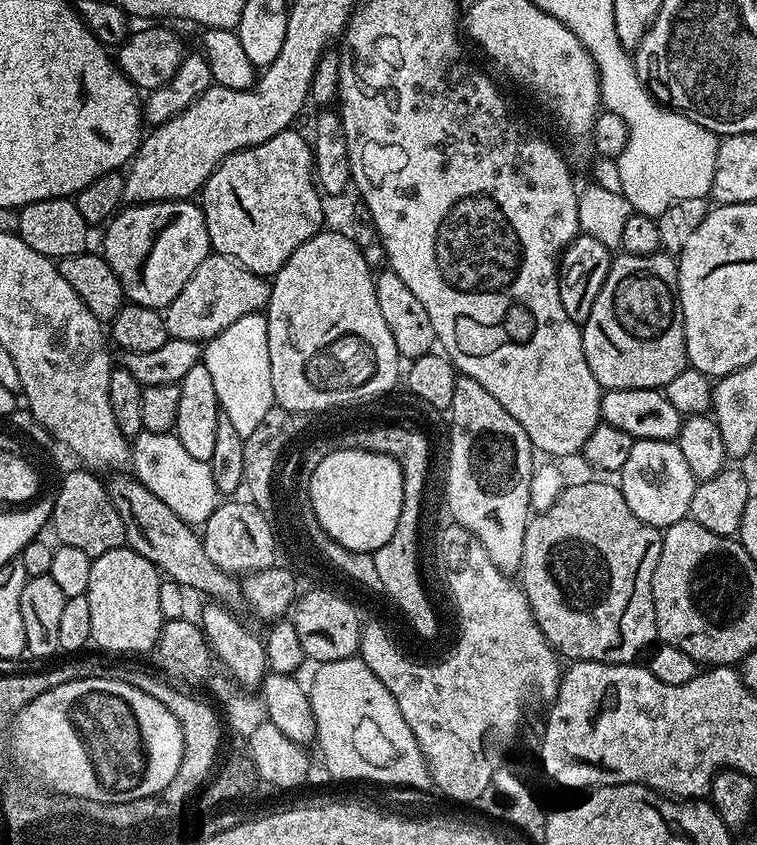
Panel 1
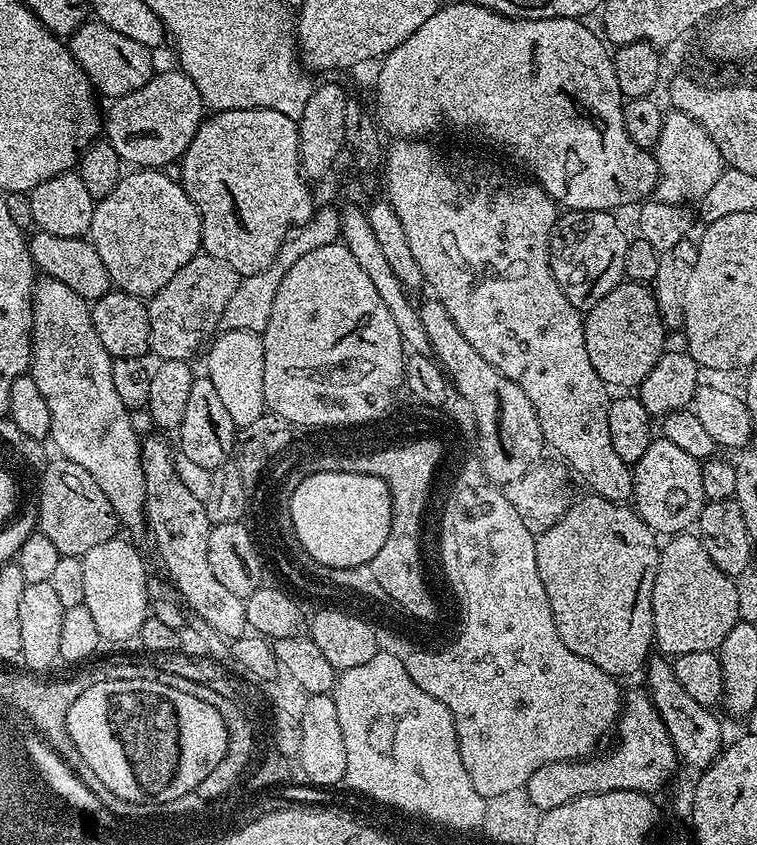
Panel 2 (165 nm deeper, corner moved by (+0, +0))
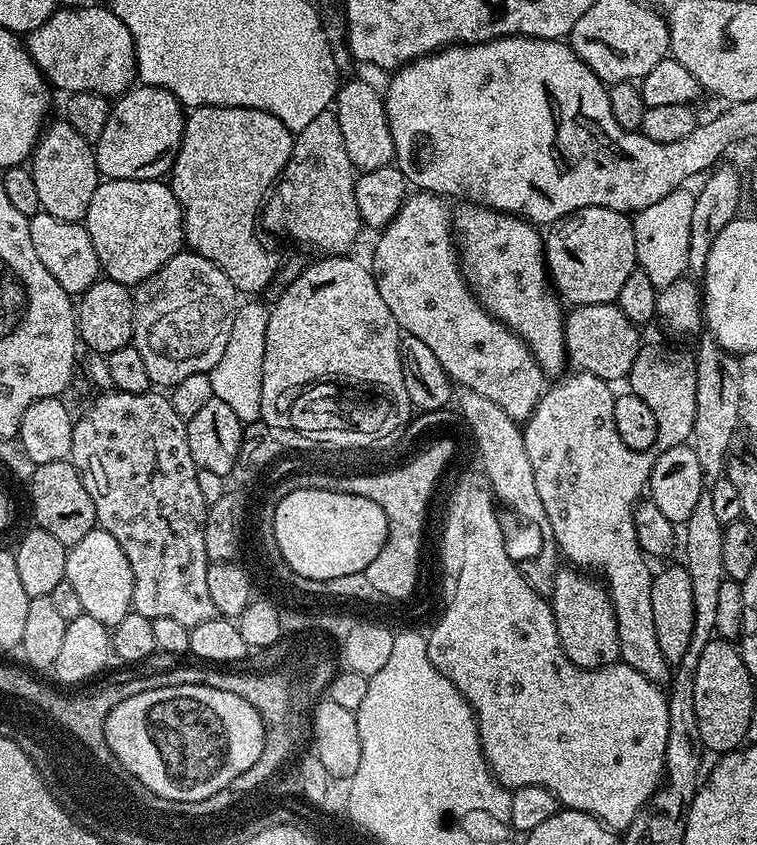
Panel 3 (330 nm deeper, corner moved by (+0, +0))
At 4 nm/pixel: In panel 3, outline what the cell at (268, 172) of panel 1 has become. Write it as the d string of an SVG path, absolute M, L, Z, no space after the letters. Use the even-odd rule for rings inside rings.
M206 106L205 108L193 108L187 113L182 142L170 173L170 187L172 193L178 198L180 209L184 215L184 243L191 251L197 252L202 258L214 262L214 266L218 266L218 270L222 270L222 274L226 274L226 278L230 278L230 282L236 287L237 293L260 292L271 280L275 281L277 279L278 263L276 264L276 256L272 252L267 252L264 249L263 242L256 237L256 224L258 228L258 217L261 215L262 205L265 203L266 197L269 195L270 189L275 185L280 173L288 165L288 159L292 153L293 139L294 133L287 126L282 122L278 122L278 118L274 114L263 112L262 110Z

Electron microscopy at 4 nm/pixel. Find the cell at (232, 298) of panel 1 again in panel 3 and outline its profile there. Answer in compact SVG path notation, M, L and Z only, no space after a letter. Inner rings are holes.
M182 250L153 276L135 285L132 301L132 343L138 354L142 354L153 385L170 390L178 382L182 382L182 378L190 378L190 374L209 373L214 366L218 366L218 358L222 358L226 342L230 342L230 330L234 326L234 314L238 307L238 293L230 278L226 278L226 274L222 274L222 270L214 266L214 262L202 258L197 252Z

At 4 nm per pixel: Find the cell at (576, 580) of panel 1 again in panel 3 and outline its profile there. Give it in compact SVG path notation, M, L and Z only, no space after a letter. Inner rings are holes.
M572 566L561 567L554 578L550 603L566 658L579 668L604 668L620 660L618 624L607 587L599 579L591 580L588 576L591 575Z

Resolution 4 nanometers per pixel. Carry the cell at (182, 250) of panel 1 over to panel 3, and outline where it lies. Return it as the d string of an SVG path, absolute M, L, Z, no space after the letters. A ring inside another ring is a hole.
M105 179L94 190L94 198L90 198L90 210L84 215L82 223L88 229L90 242L94 242L94 250L98 254L103 275L119 284L135 286L142 283L162 266L166 266L166 262L170 262L170 258L177 256L185 247L184 215L178 198L163 179Z

